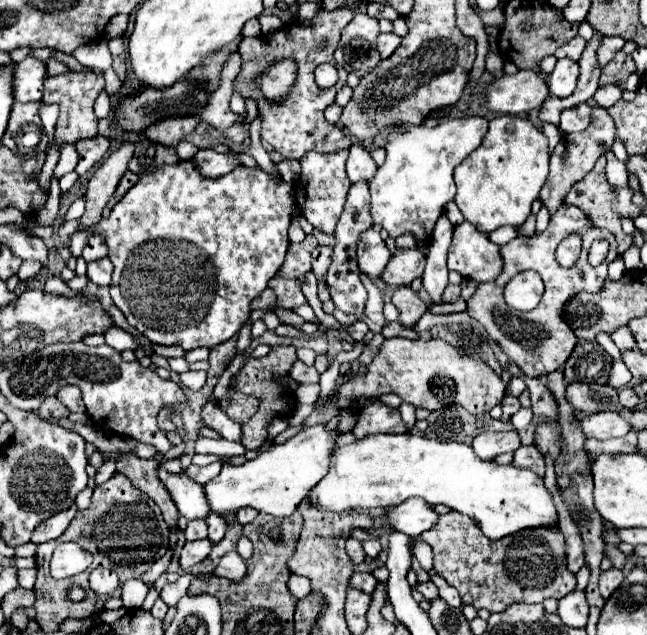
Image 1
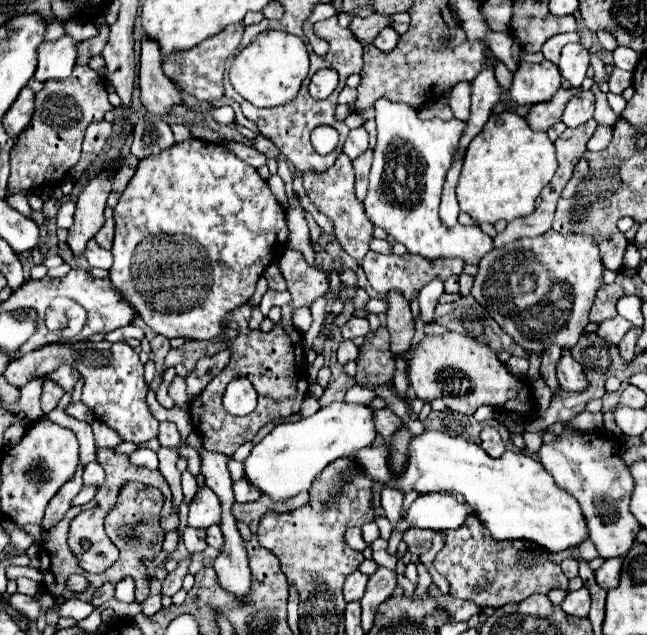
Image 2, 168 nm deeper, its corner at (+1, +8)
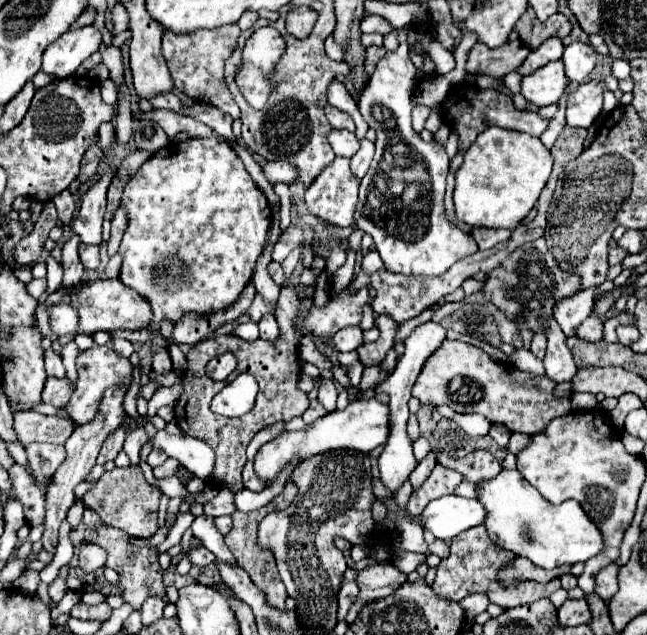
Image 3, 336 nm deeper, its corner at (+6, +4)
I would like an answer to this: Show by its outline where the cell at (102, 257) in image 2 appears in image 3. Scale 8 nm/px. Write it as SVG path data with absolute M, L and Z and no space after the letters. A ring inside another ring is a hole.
M80 244L80 260L82 260L84 268L98 270L98 266L100 266L100 246Z

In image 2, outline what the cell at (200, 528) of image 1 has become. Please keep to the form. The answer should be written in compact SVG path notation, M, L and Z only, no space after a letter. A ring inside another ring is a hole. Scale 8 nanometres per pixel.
M185 528L185 532L183 532L183 542L185 542L185 548L187 548L191 554L203 552L203 550L207 548L207 542L205 542L205 530Z

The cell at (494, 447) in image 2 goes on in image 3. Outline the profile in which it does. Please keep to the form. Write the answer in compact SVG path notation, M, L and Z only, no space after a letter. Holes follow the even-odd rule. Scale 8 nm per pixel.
M474 450L468 456L458 458L458 460L446 458L446 454L438 452L438 462L446 468L452 468L452 470L464 474L464 478L474 482L474 484L482 482L482 480L490 480L502 470L500 462L486 450Z

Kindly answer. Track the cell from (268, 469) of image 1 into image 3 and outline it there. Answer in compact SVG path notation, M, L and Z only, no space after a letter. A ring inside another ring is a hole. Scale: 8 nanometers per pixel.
M376 398L372 400L360 400L350 402L344 410L328 412L326 416L318 418L316 422L308 424L302 430L288 432L282 430L274 440L266 442L254 456L254 472L256 476L266 484L274 484L278 474L292 462L298 460L298 464L310 460L316 454L332 452L332 450L356 450L368 454L376 446L382 446L388 438L388 406L380 404Z

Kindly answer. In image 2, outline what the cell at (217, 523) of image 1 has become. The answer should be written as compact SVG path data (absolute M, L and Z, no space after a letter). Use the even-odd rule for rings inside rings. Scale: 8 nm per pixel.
M211 526L207 530L207 544L217 548L219 552L223 552L223 534L221 534L221 528L219 526Z

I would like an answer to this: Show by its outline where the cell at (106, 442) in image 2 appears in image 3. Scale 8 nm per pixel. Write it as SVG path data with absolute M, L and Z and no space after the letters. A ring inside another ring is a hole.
M41 403L34 405L32 410L34 410L34 412L40 412L40 414L50 414L50 416L60 416L60 418L66 418L66 420L70 420L70 422L74 424L74 428L78 428L78 424L70 418L70 414L68 414L64 408L54 408L51 404Z

